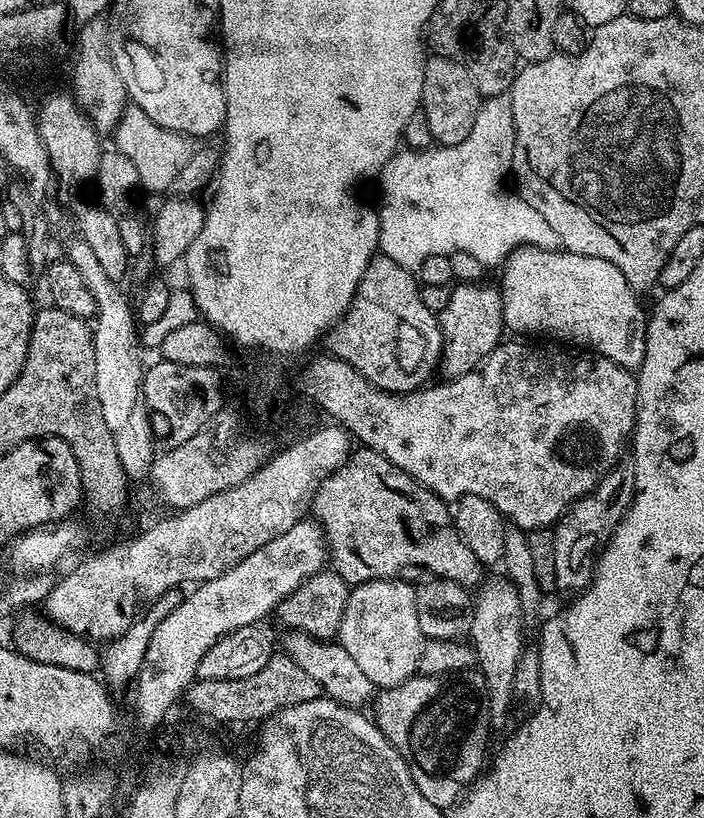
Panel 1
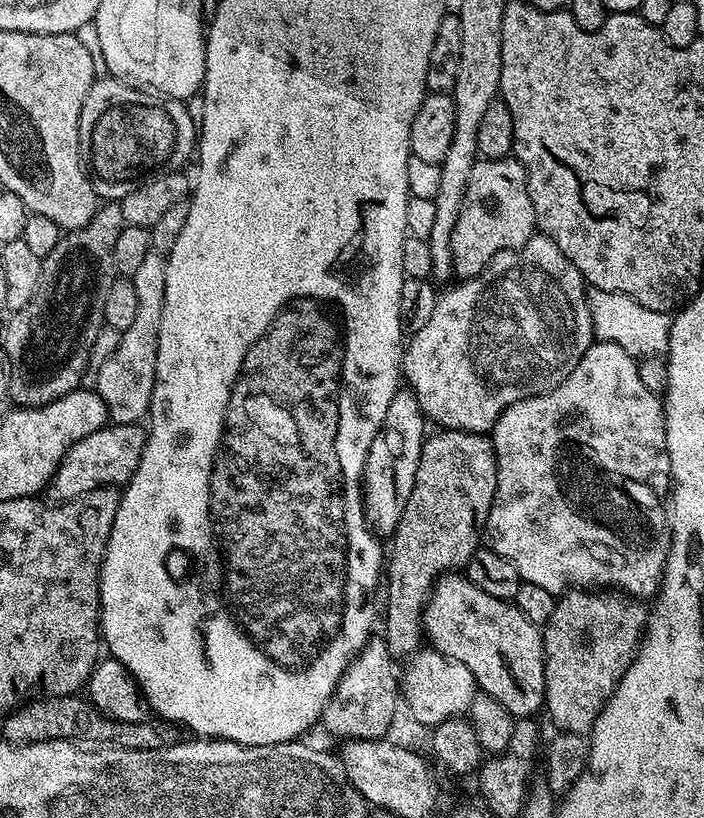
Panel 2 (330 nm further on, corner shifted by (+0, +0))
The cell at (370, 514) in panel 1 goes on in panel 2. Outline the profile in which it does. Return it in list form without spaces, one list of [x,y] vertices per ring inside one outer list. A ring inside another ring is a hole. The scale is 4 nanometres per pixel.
[[[445,574],[440,577],[436,582],[436,586],[432,589],[431,596],[428,597],[427,605],[424,609],[424,633],[426,635],[426,640],[431,647],[435,648],[436,651],[441,652],[444,656],[449,656],[450,658],[454,658],[454,662],[462,662],[462,666],[466,666],[476,675],[476,687],[479,689],[481,693],[485,696],[489,696],[490,698],[494,698],[497,702],[499,702],[502,706],[506,706],[506,710],[510,710],[510,714],[517,718],[532,718],[537,714],[536,711],[541,711],[544,708],[544,683],[546,682],[546,666],[544,665],[544,638],[541,632],[541,629],[534,622],[530,622],[530,618],[526,618],[526,614],[522,614],[522,610],[518,610],[515,606],[515,603],[503,600],[502,598],[494,598],[490,594],[486,594],[486,590],[478,590],[478,586],[474,586],[474,582],[470,582],[467,578],[467,575],[464,574]]]

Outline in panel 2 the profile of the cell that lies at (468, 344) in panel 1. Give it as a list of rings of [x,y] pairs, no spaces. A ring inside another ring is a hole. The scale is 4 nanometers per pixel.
[[[515,158],[503,160],[477,159],[470,170],[470,182],[466,186],[466,194],[462,202],[462,210],[458,210],[458,222],[454,224],[452,235],[452,271],[460,280],[468,280],[492,261],[497,254],[511,248],[522,247],[537,231],[534,206],[528,193],[528,175]]]

